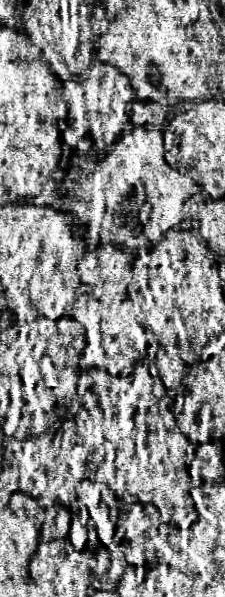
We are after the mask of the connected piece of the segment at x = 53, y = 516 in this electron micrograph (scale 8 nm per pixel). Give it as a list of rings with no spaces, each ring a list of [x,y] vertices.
[[[52,507],[45,510],[44,523],[41,527],[40,540],[44,542],[68,537],[70,531],[70,511],[64,507]]]

